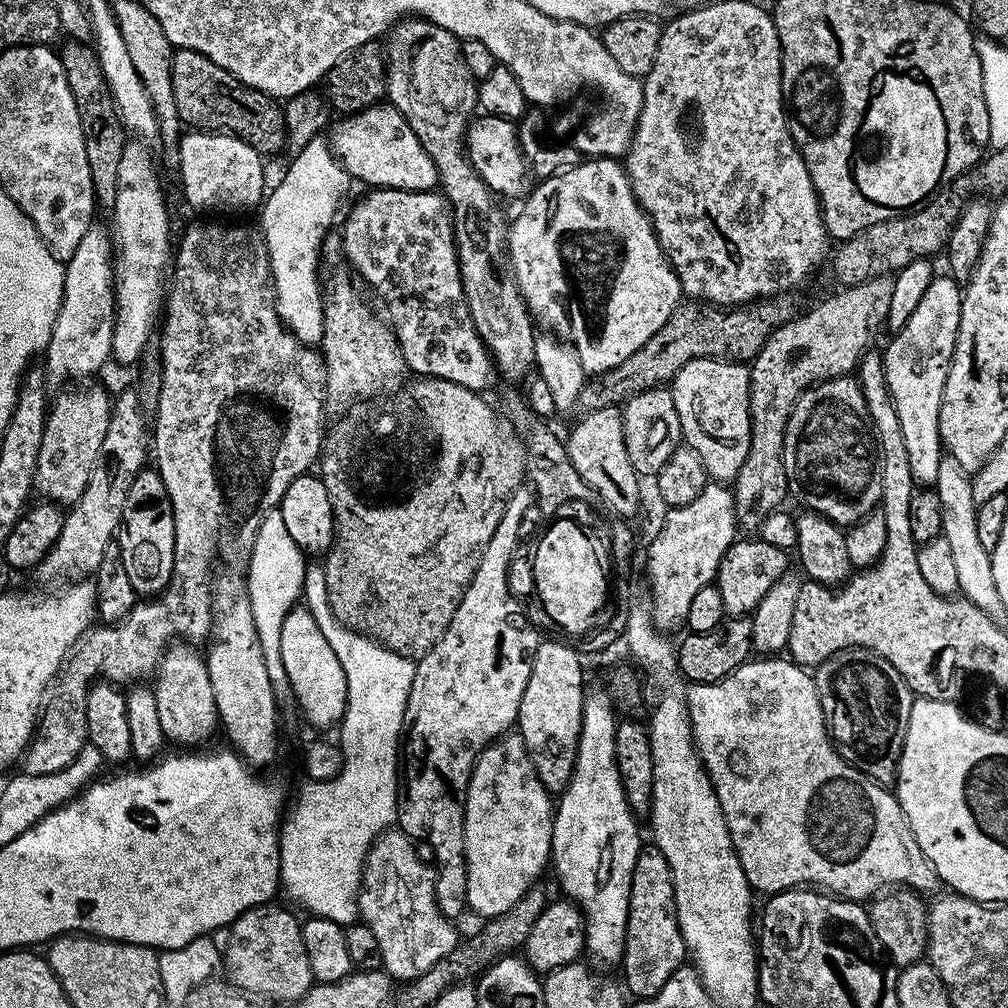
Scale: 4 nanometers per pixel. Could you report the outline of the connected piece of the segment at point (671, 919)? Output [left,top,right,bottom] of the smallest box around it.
[622,847,686,984]

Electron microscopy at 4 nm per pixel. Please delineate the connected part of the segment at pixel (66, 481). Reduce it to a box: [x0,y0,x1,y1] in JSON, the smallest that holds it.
[32,382,113,506]

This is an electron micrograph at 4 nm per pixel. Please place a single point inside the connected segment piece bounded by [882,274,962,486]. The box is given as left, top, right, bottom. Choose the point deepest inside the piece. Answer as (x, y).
(916, 363)

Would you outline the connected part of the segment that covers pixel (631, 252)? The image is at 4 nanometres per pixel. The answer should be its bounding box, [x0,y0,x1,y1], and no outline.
[506,158,681,373]

